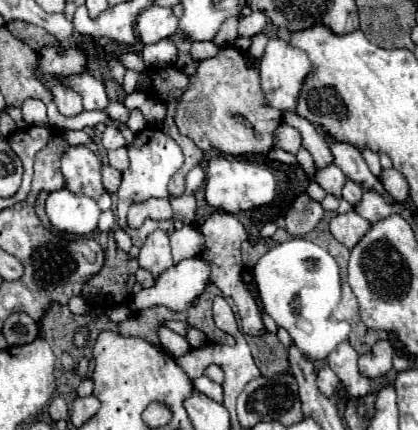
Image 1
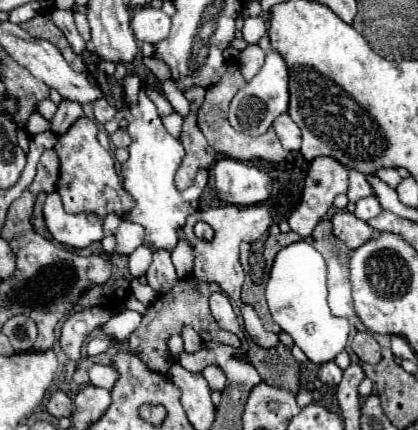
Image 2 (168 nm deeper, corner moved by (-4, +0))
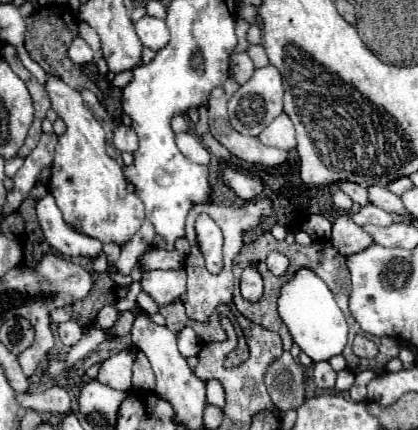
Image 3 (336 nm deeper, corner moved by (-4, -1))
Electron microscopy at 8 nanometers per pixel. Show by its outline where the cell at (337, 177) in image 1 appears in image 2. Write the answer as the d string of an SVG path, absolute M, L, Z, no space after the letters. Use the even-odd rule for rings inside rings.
M349 169L349 189L347 189L349 201L355 203L355 201L359 201L363 197L369 197L369 195L373 195L373 191L371 191L371 185L367 183L365 175L359 173L359 171Z

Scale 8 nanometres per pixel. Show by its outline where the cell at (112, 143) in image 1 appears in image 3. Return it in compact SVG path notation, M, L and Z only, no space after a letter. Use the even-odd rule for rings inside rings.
M119 126L113 134L113 144L121 152L135 152L137 148L137 134L129 126Z

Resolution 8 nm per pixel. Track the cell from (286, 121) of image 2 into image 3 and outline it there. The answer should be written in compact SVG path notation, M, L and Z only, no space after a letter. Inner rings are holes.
M283 112L279 114L261 134L259 140L267 146L279 148L279 150L293 150L297 146L295 142L295 128L289 120L289 116Z

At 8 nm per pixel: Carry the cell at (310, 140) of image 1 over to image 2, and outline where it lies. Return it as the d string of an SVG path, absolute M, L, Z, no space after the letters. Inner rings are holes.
M329 155L313 159L309 175L305 179L301 205L289 217L291 229L301 237L311 235L319 219L327 215L335 195L345 193L347 187L347 167Z

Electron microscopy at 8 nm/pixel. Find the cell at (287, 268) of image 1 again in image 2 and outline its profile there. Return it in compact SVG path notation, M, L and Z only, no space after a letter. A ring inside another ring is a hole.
M297 241L283 247L271 267L267 281L267 305L279 327L289 333L295 345L309 357L309 361L321 365L333 361L337 353L347 347L349 323L335 317L327 305L327 265L323 255L307 241Z

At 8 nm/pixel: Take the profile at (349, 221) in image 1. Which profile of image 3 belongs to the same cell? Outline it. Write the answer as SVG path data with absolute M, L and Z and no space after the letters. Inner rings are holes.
M347 214L345 216L339 216L333 224L333 232L331 232L331 238L329 238L331 246L337 248L343 256L351 256L351 254L357 254L361 250L365 250L367 246L373 244L371 236L359 228Z

